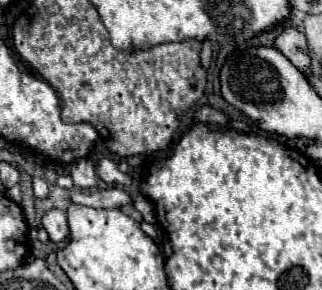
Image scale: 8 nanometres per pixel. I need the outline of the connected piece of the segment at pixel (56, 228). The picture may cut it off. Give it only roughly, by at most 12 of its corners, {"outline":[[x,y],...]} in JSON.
{"outline":[[49,209],[41,219],[53,243],[69,235],[67,215],[61,209]]}

